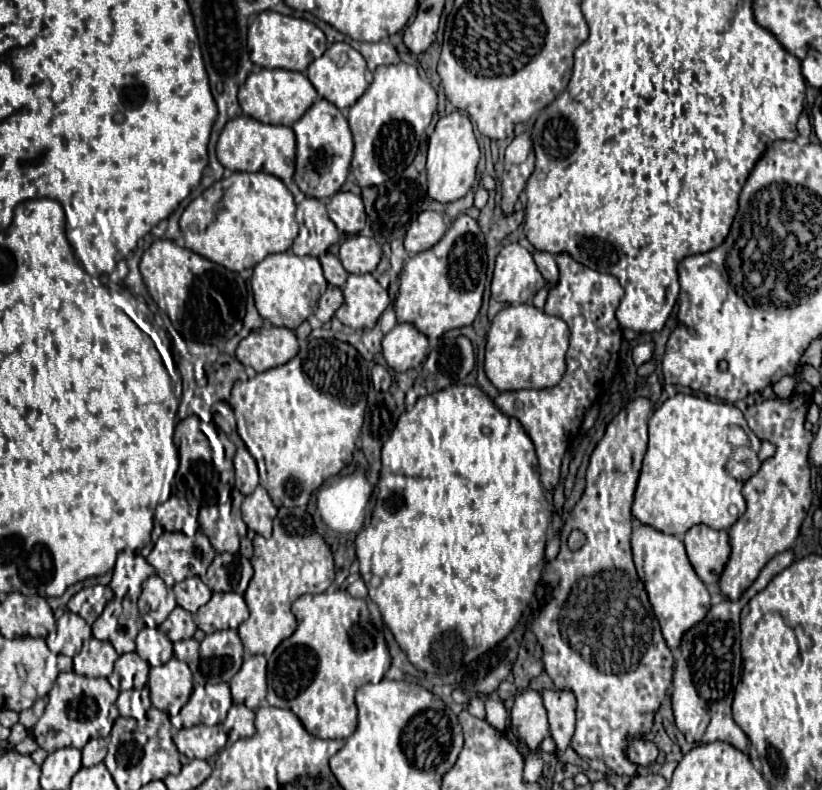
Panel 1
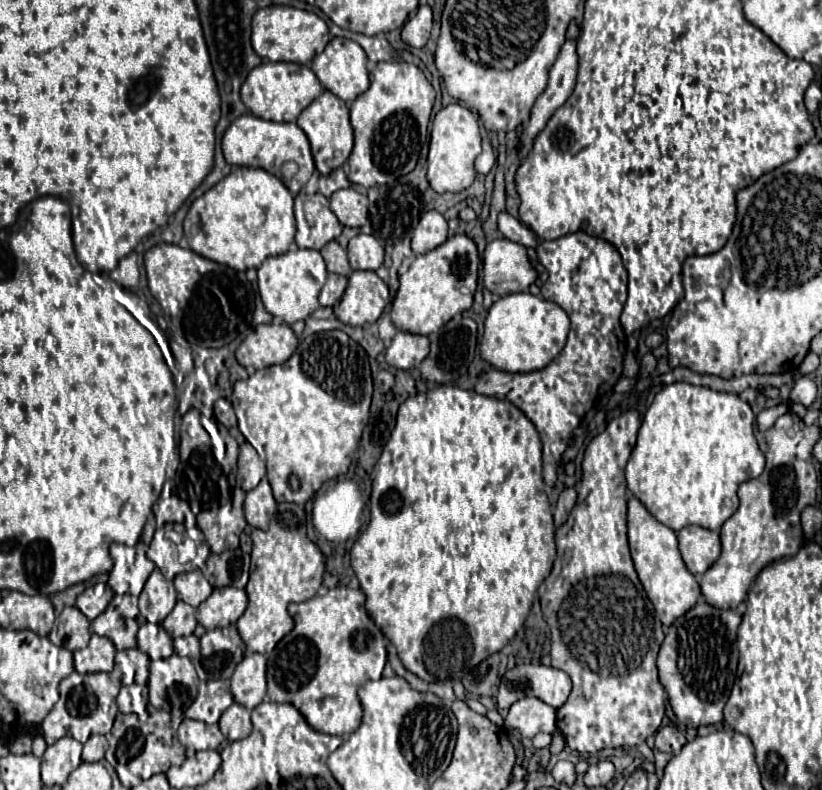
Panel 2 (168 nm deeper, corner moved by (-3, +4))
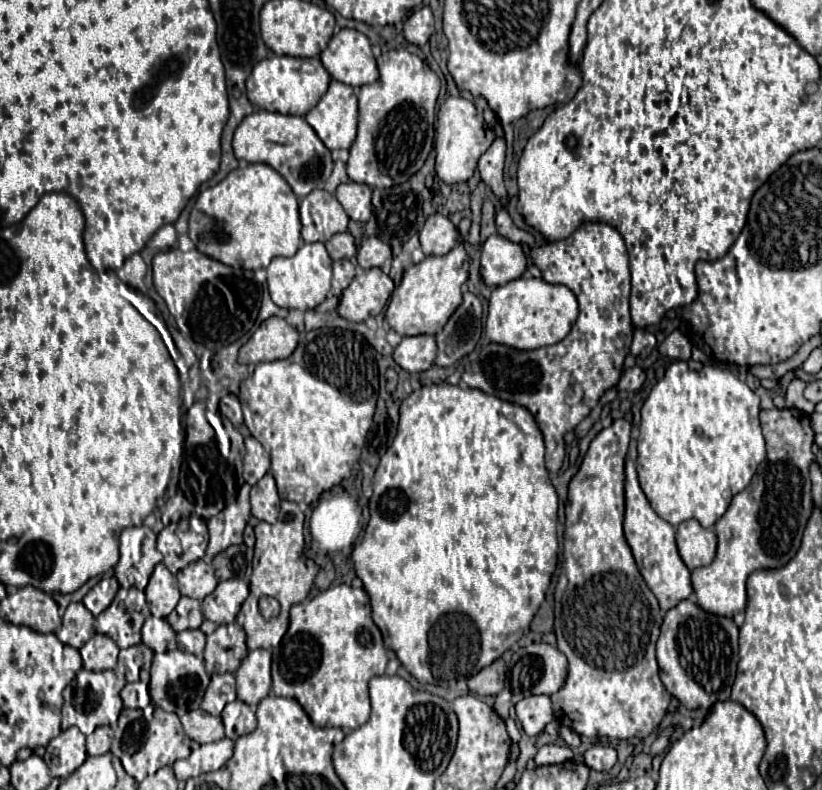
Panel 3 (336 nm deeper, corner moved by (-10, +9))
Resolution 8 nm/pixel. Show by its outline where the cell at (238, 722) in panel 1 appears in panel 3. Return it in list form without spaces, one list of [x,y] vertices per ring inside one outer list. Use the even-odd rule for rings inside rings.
[[[238,693],[236,699],[230,705],[226,705],[226,709],[222,711],[222,721],[226,727],[226,737],[232,741],[256,729],[256,715],[246,703],[238,701]]]

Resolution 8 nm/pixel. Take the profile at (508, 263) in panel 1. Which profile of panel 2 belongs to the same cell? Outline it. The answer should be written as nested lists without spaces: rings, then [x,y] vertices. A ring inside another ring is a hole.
[[[507,238],[493,240],[483,252],[483,284],[489,292],[505,296],[509,292],[527,292],[537,272],[529,264],[527,248]]]

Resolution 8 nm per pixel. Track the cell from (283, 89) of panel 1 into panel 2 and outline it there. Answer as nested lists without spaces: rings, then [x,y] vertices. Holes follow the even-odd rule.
[[[263,62],[241,86],[241,100],[243,104],[259,118],[273,120],[273,122],[295,122],[299,114],[319,96],[323,94],[323,86],[317,80],[315,72],[303,64],[289,64],[289,62]]]

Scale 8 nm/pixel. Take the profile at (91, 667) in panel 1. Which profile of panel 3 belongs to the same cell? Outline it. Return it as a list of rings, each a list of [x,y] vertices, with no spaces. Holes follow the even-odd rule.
[[[96,633],[86,645],[80,647],[84,669],[88,669],[88,671],[114,669],[116,661],[118,661],[118,651],[120,649],[112,637]]]

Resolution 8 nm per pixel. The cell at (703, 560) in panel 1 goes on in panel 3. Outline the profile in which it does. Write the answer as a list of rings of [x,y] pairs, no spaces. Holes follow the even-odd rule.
[[[690,519],[690,521],[684,521],[678,525],[676,543],[678,543],[682,561],[690,569],[698,569],[698,567],[712,563],[712,559],[716,555],[718,537],[716,537],[714,529],[706,529],[696,519]]]

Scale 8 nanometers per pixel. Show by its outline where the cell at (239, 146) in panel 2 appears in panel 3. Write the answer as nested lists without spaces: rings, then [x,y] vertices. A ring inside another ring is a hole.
[[[256,111],[244,117],[236,127],[232,147],[236,159],[244,159],[248,163],[266,163],[274,167],[298,197],[304,197],[306,193],[322,187],[332,173],[330,151],[322,145],[304,117]]]

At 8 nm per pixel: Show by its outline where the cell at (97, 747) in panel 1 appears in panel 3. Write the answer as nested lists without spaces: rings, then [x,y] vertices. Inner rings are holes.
[[[98,727],[90,737],[86,737],[88,755],[104,755],[104,753],[108,753],[112,735],[114,733],[112,733],[110,727]]]

